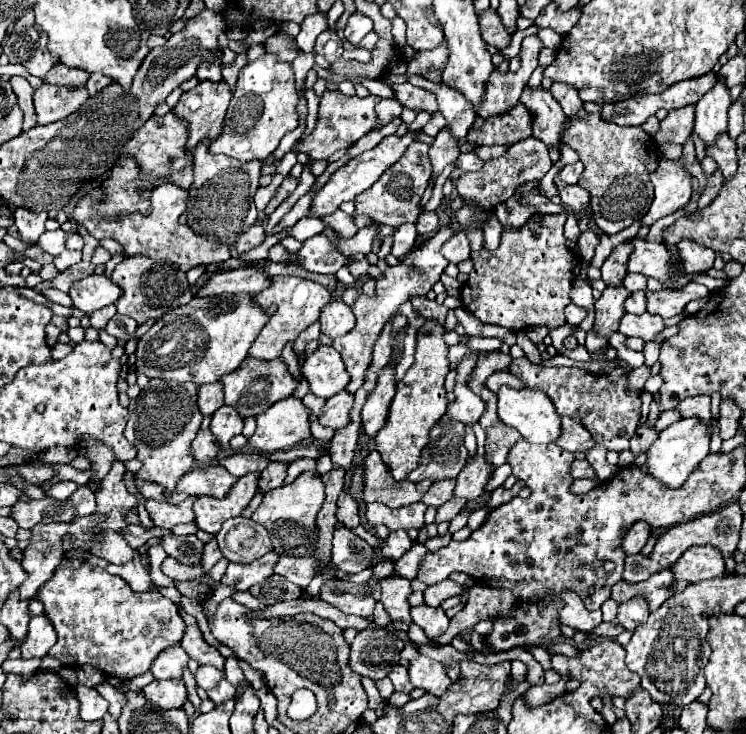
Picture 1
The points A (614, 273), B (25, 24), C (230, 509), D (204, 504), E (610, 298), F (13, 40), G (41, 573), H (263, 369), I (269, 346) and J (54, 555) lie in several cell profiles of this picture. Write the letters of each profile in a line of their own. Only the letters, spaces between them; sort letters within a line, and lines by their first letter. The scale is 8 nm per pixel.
A
B F
C D
E
G J
H
I

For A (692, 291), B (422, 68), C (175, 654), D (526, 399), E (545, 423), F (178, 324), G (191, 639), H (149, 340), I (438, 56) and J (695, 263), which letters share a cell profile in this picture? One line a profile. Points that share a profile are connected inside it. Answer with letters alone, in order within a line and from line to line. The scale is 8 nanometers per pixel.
A
B I
C
D E
F H
G
J

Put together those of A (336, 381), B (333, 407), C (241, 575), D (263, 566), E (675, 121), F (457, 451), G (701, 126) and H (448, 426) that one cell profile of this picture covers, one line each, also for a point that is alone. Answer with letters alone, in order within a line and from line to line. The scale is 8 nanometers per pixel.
A
B
C D
E
F H
G

